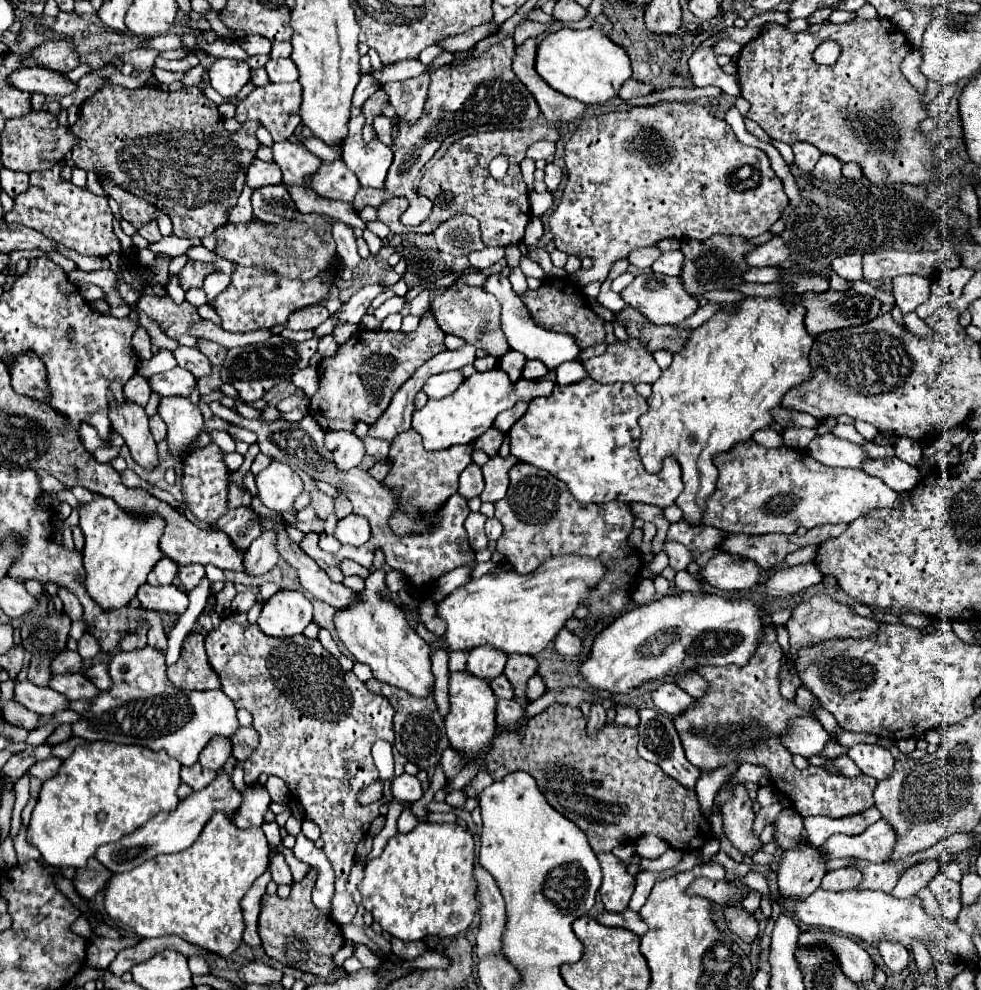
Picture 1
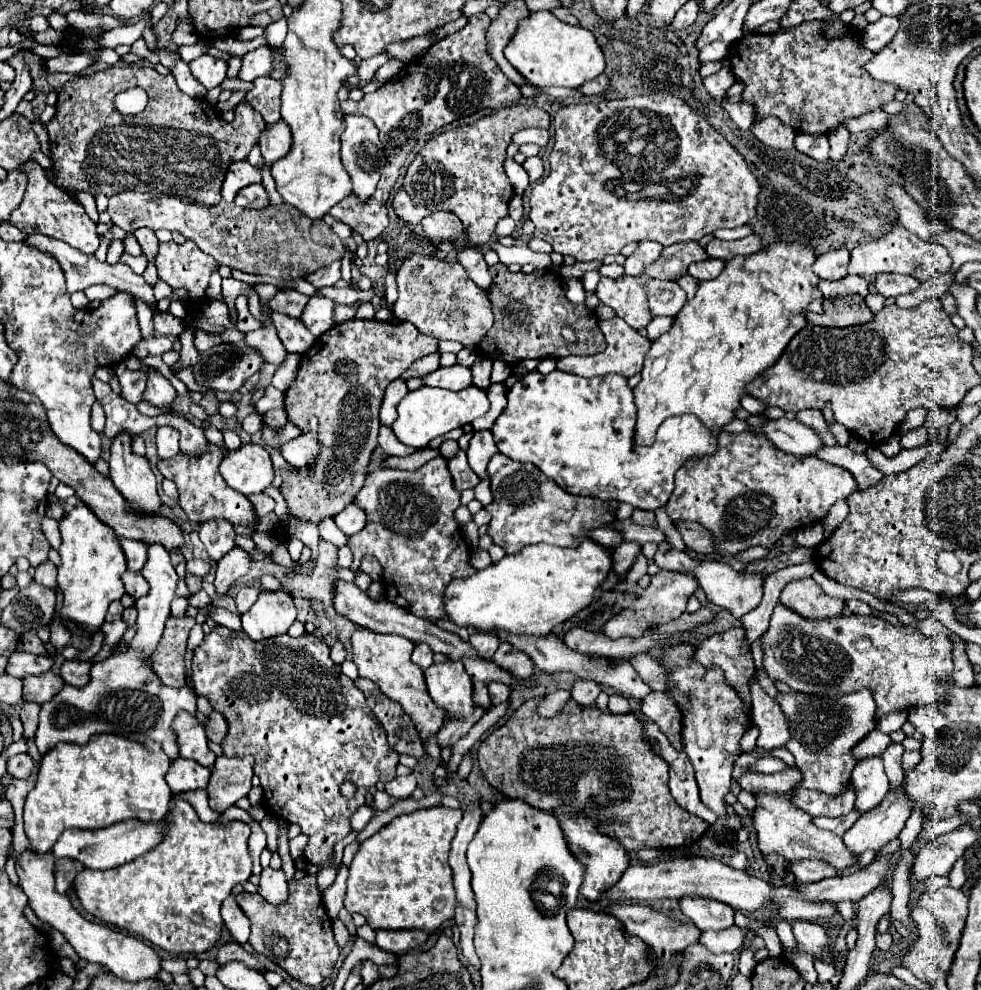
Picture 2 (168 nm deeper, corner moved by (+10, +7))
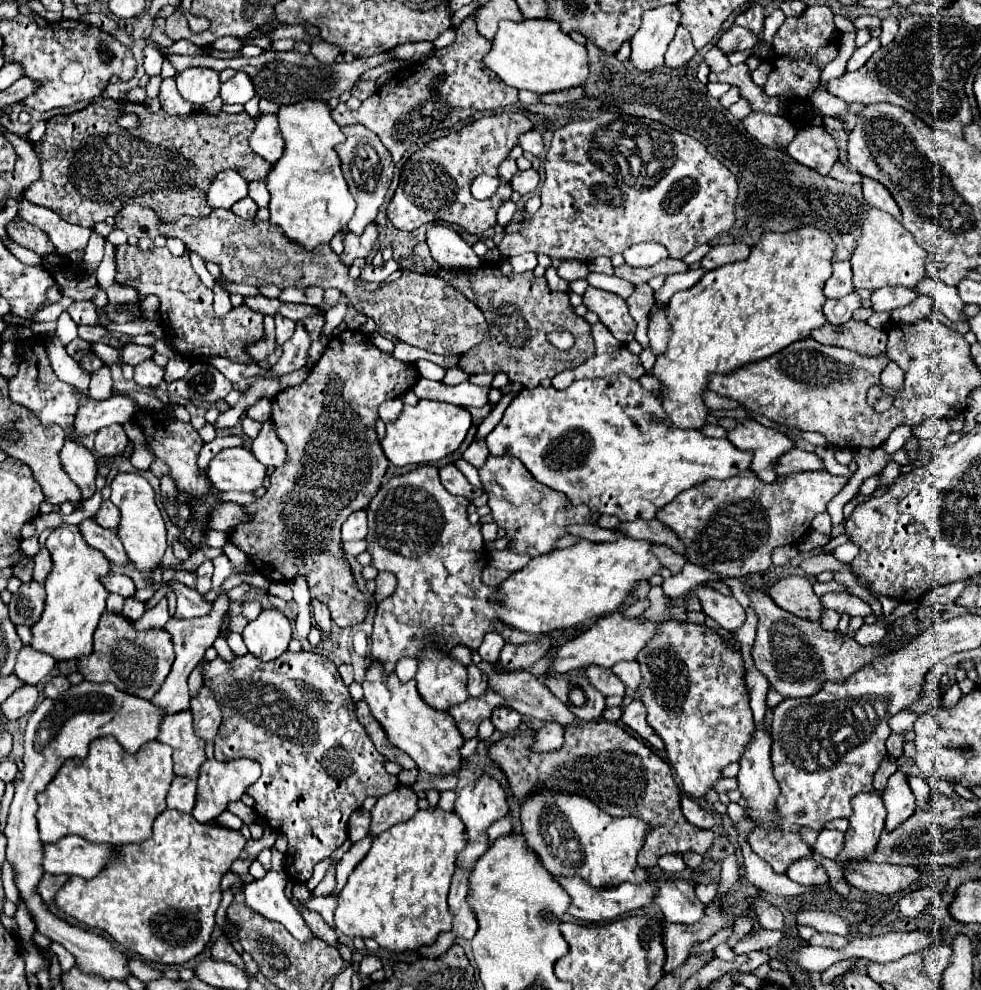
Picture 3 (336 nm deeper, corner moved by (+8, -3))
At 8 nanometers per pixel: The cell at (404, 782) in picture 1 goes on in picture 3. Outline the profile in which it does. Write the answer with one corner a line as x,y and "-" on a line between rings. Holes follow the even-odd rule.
400,786
396,790
392,790
390,794
380,796
376,806
370,812
372,816
370,816
368,836
376,838
390,826
394,826
398,822
406,822
408,818
414,816
416,810
418,810
416,794
406,786

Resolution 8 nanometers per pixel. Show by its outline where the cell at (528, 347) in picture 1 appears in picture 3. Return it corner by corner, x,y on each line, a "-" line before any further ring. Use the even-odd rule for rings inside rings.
430,226
426,230
426,244
432,258
444,268
476,270
482,266
482,258
478,258
470,244
466,244
456,230
450,230
450,226

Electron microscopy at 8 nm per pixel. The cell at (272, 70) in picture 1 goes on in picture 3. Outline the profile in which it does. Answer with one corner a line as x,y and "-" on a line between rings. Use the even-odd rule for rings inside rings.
236,72
228,82
220,88
220,98
224,104
246,104
254,96
254,86
244,72

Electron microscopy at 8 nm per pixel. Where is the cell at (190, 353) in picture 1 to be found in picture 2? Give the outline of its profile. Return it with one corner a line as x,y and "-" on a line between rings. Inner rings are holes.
154,336
150,340
140,340
132,352
138,358
146,358
146,356
162,356
164,352
168,352
172,348
174,348
174,344
168,336

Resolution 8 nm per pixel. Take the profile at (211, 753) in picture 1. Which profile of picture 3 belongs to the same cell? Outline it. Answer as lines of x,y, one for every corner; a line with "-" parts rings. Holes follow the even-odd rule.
190,710
164,716
156,740
172,748
172,762
176,776
186,776
192,780
198,778
198,768
204,764
206,754
204,754
204,740
198,738
192,728

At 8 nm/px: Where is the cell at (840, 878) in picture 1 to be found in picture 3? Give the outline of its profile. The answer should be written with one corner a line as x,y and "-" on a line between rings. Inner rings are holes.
812,856
800,858
788,866
786,876
802,886
822,886
828,884
828,872
820,862
816,862

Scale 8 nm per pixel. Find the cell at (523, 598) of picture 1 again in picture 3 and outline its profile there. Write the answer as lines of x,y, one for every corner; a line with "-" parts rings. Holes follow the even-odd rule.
624,536
604,544
580,540
574,546
562,550
556,548
552,554
532,558
522,570
514,572
506,582
502,582
494,594
494,600
502,598
504,604
500,606
494,602
492,606
504,622
536,636
612,614
624,604
638,582
660,574
662,564
650,552
650,548
650,542

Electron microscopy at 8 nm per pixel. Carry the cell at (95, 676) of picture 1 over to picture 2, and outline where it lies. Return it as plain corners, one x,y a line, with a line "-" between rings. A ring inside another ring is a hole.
66,660
62,664
60,676
66,680
66,684
72,686
86,686
90,682
90,662
80,662
80,660

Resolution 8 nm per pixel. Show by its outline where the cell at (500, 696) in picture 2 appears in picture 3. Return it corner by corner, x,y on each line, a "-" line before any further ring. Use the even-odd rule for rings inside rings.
496,708
492,712
492,718
490,720
492,720
492,724
496,726
498,732
508,734
508,732
512,732
512,730
518,728
522,716
516,710
512,710
512,708

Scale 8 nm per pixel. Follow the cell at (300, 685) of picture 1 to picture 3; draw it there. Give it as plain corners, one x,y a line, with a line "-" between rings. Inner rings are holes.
310,650
310,652
284,652
280,658
272,660
272,662
262,662
252,654
246,654
242,658
234,658
232,662
224,662
220,656
212,662
204,664
204,686
208,686
212,690
212,694
216,696
220,710
222,710
222,724
218,728
216,734
216,760
234,760
234,758
248,758
248,760
256,760
262,766
262,776
258,778
258,782
254,782
246,794
254,798
254,810
256,814
276,832
284,834
288,838
288,850
286,850
286,874
292,876
296,882
308,882
312,876
312,870
318,862
322,862
324,858
328,858
338,846
342,846
342,842
348,838
348,820
350,814
358,808
362,808
362,802
368,796
382,796
388,794
392,790
398,788
398,778
388,774
384,770
384,756
380,756
376,752
376,748
372,746
372,740
368,738
364,726
356,720
356,704
350,698
348,688
344,686
338,668
332,660
324,658
322,654

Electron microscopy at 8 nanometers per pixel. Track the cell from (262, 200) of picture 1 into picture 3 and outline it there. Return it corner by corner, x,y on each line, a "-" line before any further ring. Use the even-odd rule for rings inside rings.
242,198
240,202
236,202
236,206
230,208
236,216
240,218
246,218
246,220
254,220
256,218
256,212
258,212
258,206
252,198

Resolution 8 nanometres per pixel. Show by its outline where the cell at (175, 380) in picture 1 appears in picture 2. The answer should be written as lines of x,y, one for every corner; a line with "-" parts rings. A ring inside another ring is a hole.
120,362
116,366
116,376
120,380
122,386
122,398
136,404
142,400
142,392
146,390
148,384
148,376
146,370
128,370
124,366
124,362

